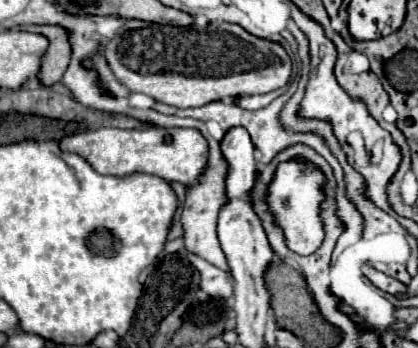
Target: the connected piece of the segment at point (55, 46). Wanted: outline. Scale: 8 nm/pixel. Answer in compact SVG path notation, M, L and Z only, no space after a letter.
M21 26L21 30L43 34L49 40L47 52L43 54L43 64L39 66L37 80L43 86L53 86L61 82L69 66L69 58L71 58L71 46L67 40L67 32L61 26Z

